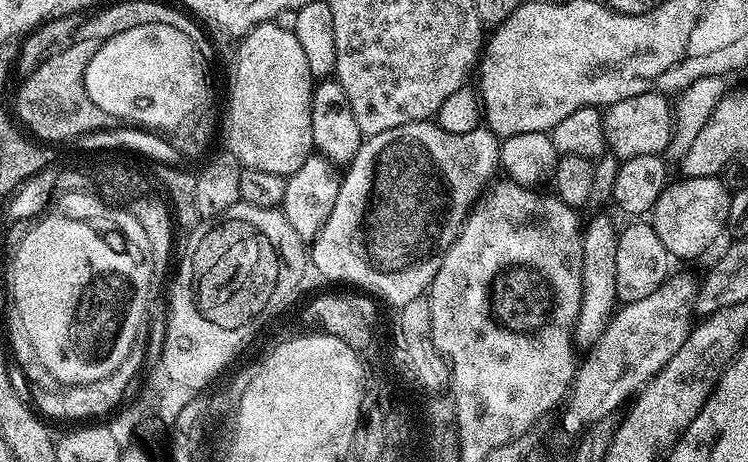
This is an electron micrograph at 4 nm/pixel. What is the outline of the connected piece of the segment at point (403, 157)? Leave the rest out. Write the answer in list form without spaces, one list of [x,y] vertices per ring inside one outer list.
[[[423,120],[367,137],[343,173],[334,210],[311,241],[311,267],[313,264],[328,280],[357,284],[357,289],[395,306],[423,297],[441,256],[456,241],[472,205],[499,168],[500,140],[484,126],[470,130],[470,134],[446,134],[432,120]]]

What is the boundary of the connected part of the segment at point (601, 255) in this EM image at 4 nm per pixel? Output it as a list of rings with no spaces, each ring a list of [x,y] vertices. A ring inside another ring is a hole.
[[[600,210],[583,225],[582,231],[582,310],[576,323],[575,340],[579,345],[591,346],[604,332],[604,327],[614,315],[617,307],[616,287],[616,260],[618,259],[618,238],[620,228],[610,217],[607,211]]]

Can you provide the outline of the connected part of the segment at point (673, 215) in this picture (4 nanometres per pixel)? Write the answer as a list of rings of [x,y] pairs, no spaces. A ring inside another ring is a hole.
[[[719,175],[682,178],[679,181],[678,184],[674,182],[665,188],[650,213],[650,223],[653,230],[658,234],[658,238],[662,238],[662,246],[666,246],[669,256],[677,261],[690,260],[694,256],[702,255],[723,232],[726,232],[728,215],[730,214],[730,202],[732,201],[732,192]]]

